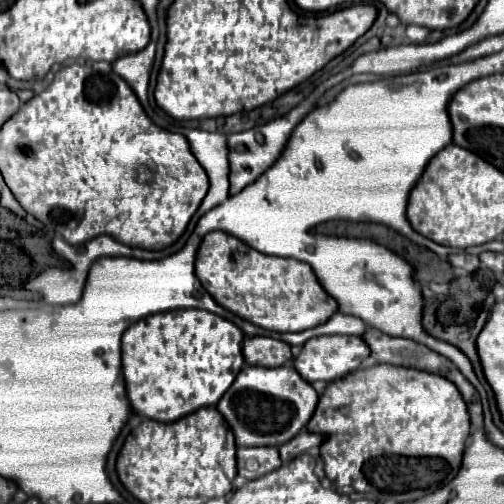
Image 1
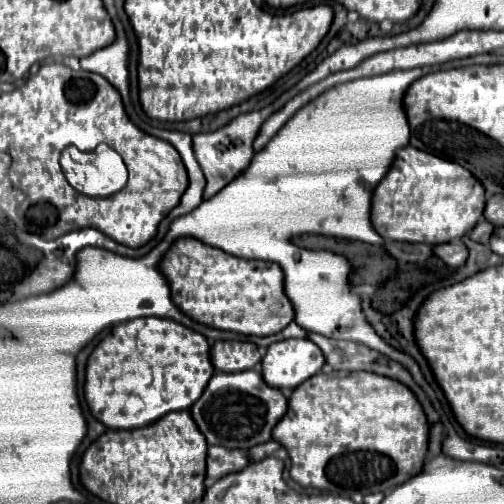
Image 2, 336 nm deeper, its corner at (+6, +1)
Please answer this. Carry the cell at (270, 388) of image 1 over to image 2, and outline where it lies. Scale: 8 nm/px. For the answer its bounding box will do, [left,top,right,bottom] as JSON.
[190,370,288,450]

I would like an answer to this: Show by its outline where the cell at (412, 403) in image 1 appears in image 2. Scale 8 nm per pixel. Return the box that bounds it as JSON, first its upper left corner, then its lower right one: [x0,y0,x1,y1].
[272,372,428,494]

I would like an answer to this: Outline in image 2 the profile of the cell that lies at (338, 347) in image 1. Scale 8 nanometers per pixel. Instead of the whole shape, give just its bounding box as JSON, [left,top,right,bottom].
[262,338,324,388]

